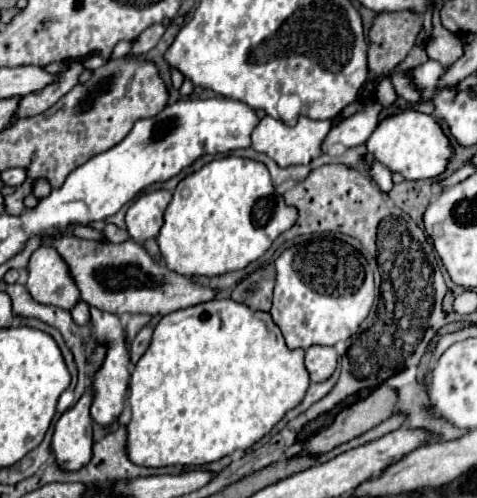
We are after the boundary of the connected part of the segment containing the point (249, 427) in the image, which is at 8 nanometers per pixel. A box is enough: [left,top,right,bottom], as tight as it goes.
[127,299,309,467]

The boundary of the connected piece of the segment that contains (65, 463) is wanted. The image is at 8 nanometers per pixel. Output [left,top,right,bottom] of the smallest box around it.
[53,387,93,471]

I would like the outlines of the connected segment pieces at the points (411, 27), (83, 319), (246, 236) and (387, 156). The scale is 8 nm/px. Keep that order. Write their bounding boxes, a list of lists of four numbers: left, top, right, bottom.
[[369,11,421,79],[71,301,89,325],[157,157,297,275],[367,111,453,179]]

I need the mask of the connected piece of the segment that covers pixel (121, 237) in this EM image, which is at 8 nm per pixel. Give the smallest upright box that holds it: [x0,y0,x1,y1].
[105,225,129,243]

